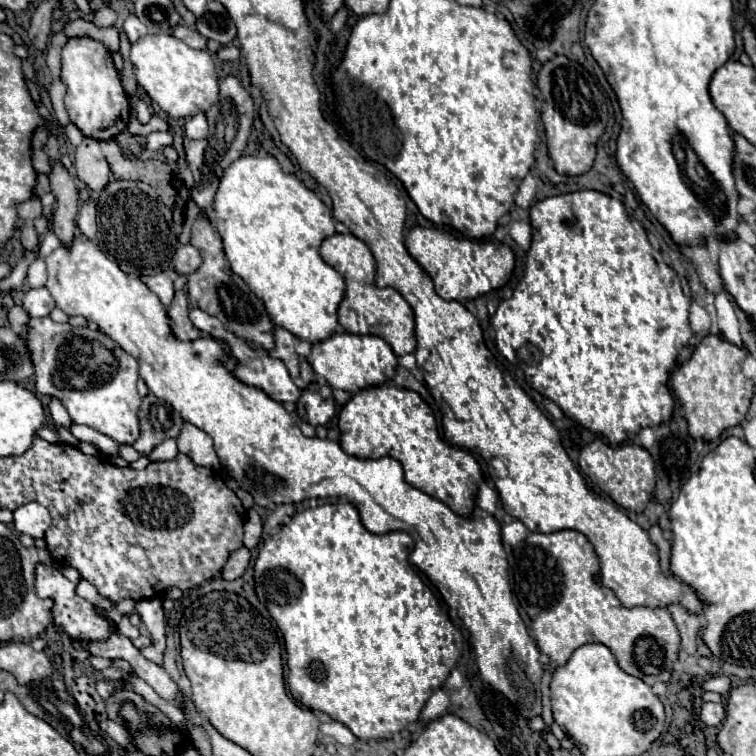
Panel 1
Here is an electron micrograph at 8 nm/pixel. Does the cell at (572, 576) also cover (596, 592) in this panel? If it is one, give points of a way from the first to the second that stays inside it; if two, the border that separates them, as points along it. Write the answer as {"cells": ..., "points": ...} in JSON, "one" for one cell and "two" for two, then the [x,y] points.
{"cells":"one","points":[[569,583]]}

